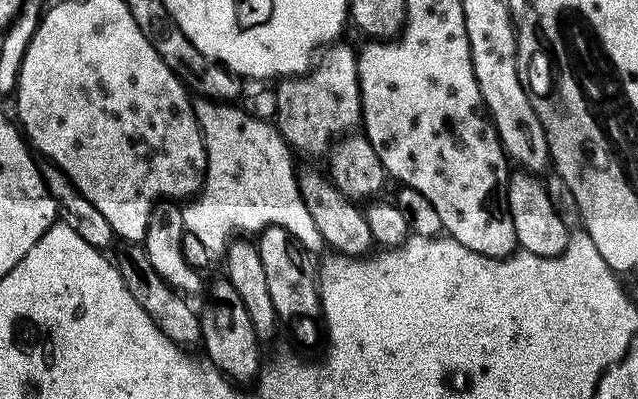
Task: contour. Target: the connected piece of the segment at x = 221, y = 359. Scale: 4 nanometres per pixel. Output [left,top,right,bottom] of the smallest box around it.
[198,276,260,383]

